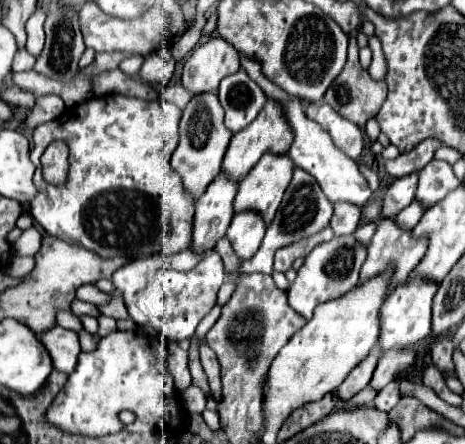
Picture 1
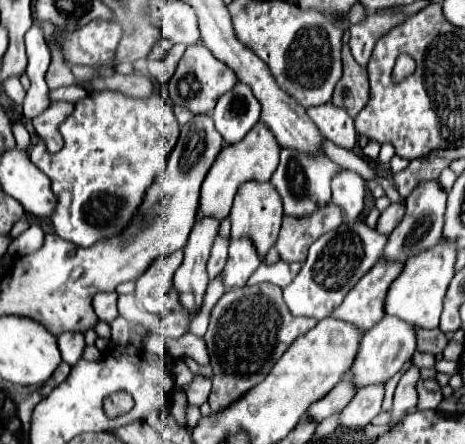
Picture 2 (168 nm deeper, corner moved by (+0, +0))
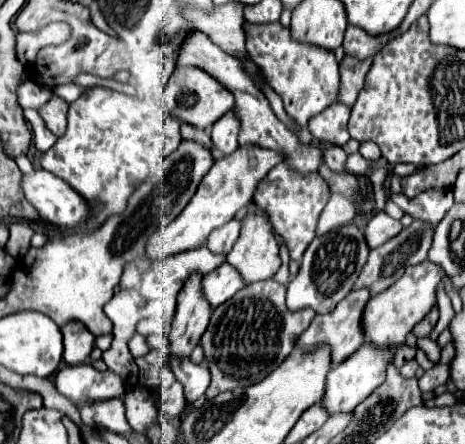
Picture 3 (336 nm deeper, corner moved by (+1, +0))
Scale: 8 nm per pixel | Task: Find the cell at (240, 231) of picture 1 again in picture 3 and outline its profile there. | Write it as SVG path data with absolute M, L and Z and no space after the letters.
M228 263L220 265L216 271L212 271L202 279L202 295L212 309L228 301L242 287L244 287L244 281L240 279L238 271L232 269L232 265Z

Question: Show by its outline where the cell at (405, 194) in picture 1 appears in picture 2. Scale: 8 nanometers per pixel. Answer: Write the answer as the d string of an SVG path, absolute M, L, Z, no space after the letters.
M391 203L379 217L379 223L377 223L377 231L381 233L391 233L393 227L397 227L397 223L403 219L405 215L405 205L401 203Z

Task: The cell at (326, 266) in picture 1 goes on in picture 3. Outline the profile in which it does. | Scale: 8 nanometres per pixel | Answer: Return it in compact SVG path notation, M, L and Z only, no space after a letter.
M342 225L322 237L316 237L302 257L298 275L288 283L288 309L300 311L310 307L316 313L332 311L332 307L336 307L336 303L340 303L350 293L352 283L358 279L368 253L370 249L366 245L366 239L356 225Z

